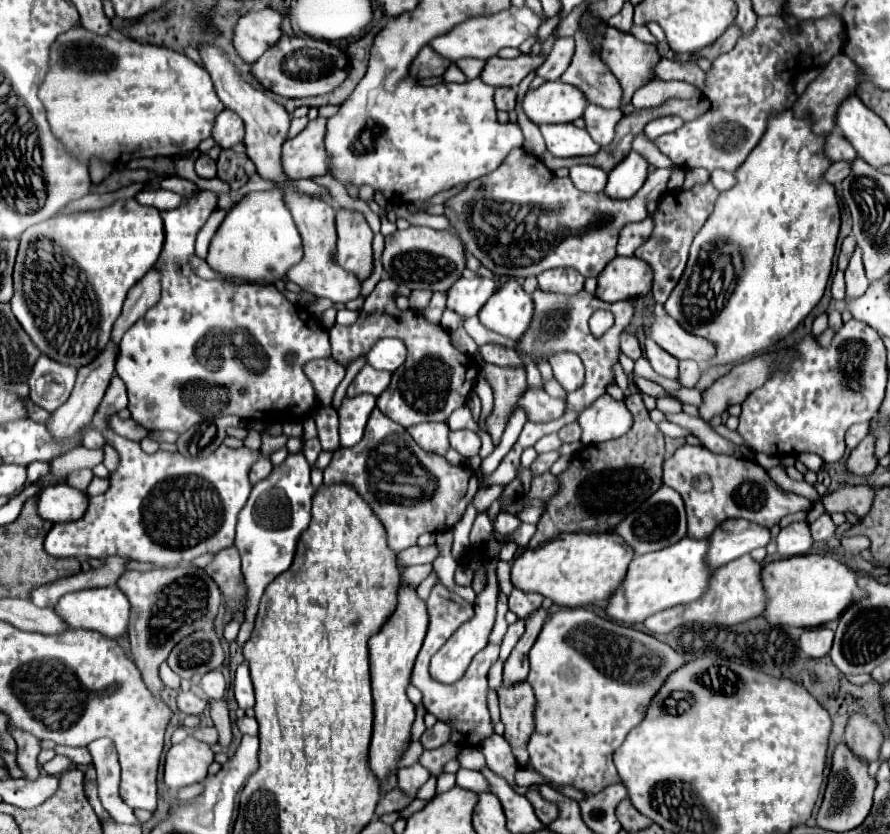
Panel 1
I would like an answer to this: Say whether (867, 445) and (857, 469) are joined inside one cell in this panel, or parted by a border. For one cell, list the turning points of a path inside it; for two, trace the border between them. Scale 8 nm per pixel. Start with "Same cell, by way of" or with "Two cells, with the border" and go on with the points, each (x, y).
Same cell, by way of (858, 456)

